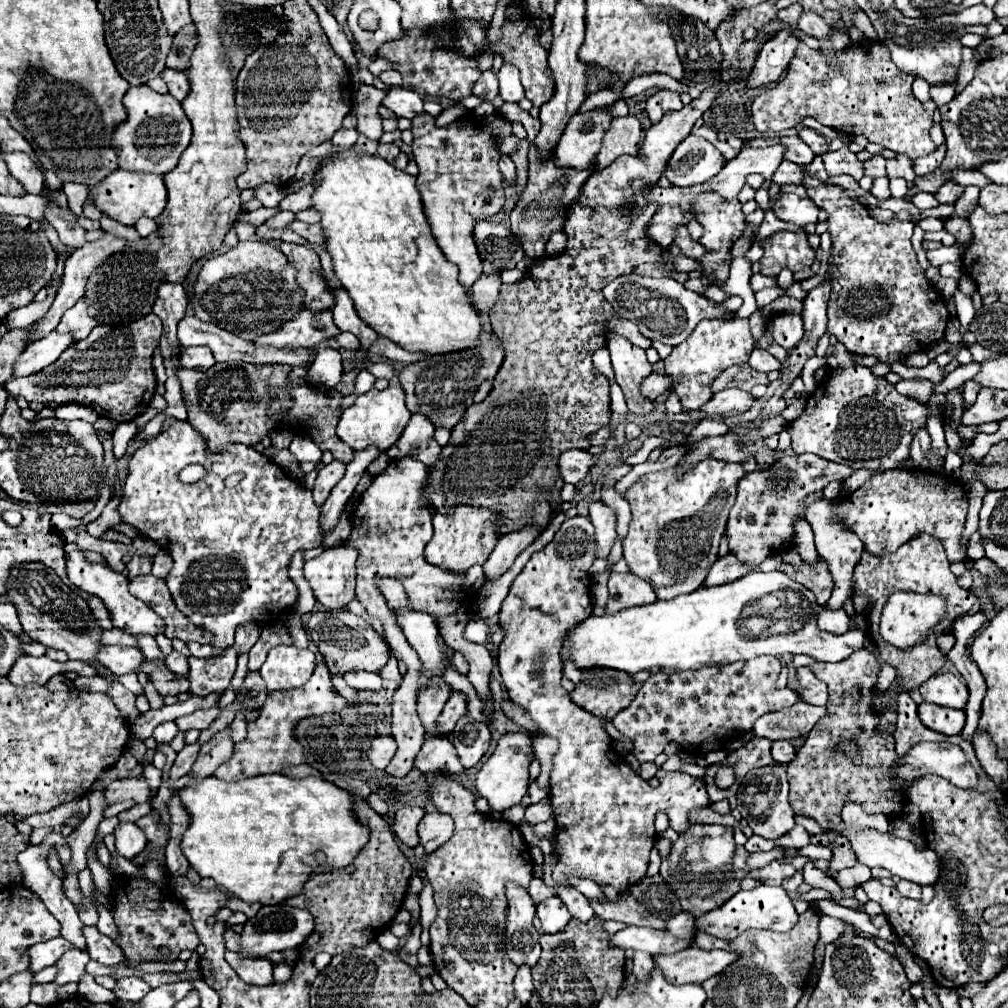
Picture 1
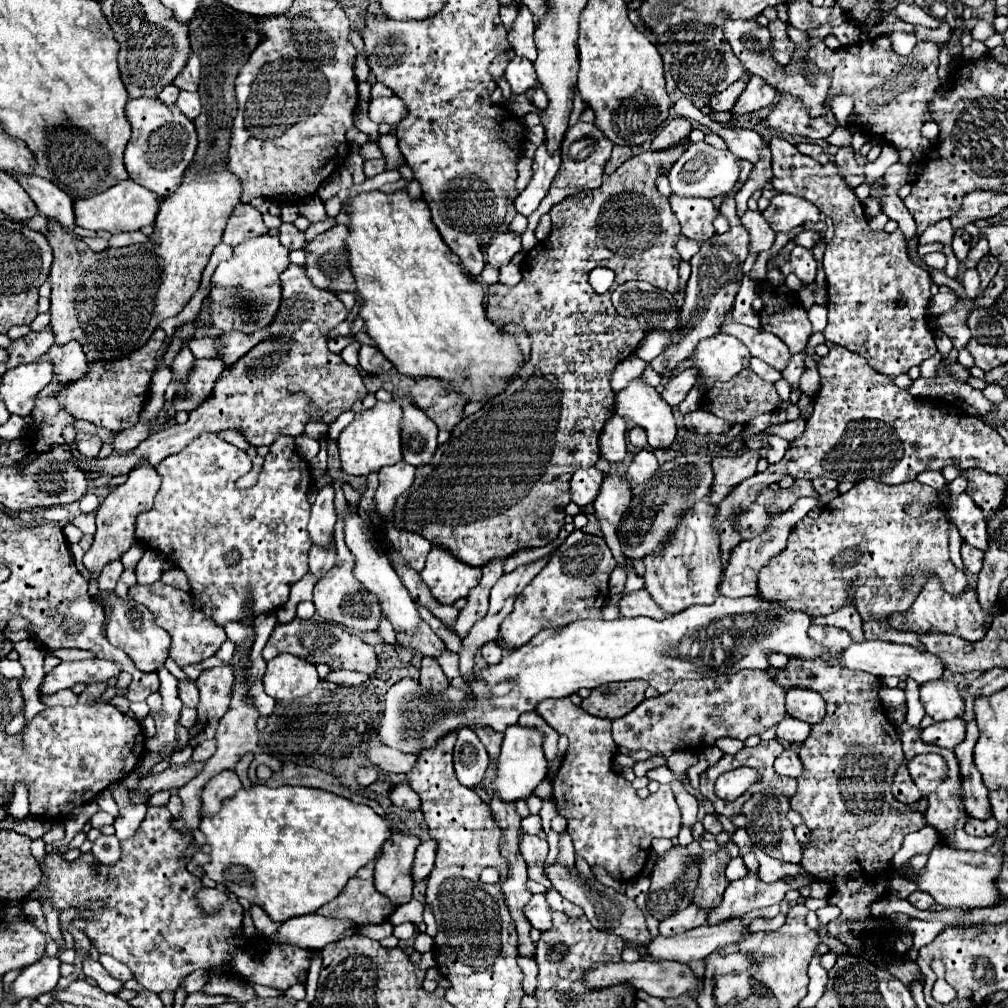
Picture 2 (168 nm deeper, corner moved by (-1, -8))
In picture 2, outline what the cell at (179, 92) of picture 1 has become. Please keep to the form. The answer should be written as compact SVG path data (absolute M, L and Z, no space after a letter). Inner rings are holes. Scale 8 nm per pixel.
M181 90L175 104L177 104L177 108L189 120L195 120L199 116L199 112L201 112L201 102L199 102L199 94L197 92L185 92L185 90Z

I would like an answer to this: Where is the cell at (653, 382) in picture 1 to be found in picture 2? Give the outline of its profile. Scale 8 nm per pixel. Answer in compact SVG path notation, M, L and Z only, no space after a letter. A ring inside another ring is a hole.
M685 370L667 382L667 386L661 392L661 398L669 406L677 406L693 386L695 386L695 370Z

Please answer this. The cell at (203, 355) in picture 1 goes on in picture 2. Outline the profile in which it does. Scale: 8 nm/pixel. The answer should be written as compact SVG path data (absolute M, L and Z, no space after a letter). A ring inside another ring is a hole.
M215 358L195 360L193 372L191 372L188 384L185 387L187 398L181 400L176 398L175 410L185 410L185 412L195 410L205 398L211 396L213 386L215 386L215 382L217 382L217 378L221 376L223 370L225 370L223 360L215 360Z

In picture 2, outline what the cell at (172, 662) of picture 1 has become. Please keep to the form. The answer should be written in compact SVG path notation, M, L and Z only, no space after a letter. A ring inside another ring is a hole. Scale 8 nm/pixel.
M185 678L185 680L179 680L179 698L185 706L197 706L199 702L199 690L195 686L195 680L191 678Z

